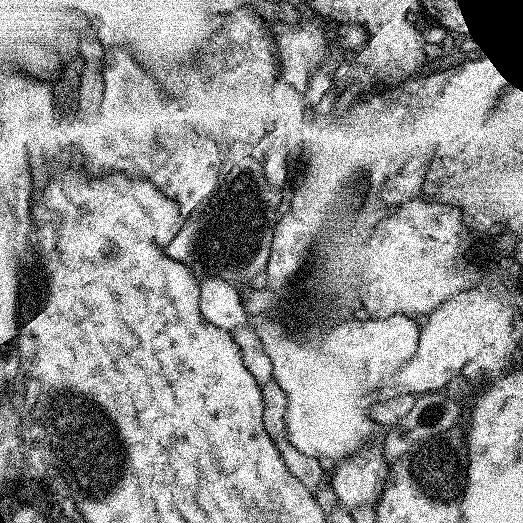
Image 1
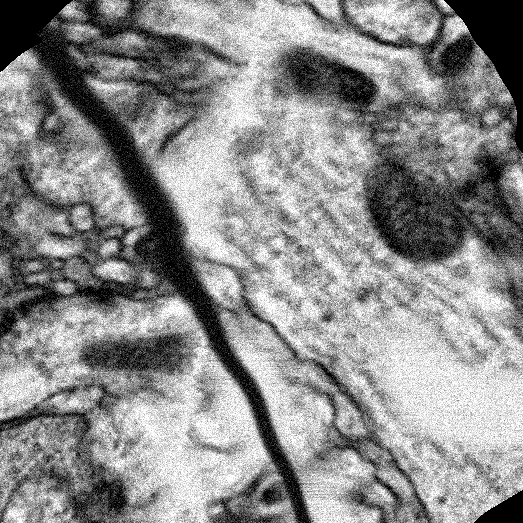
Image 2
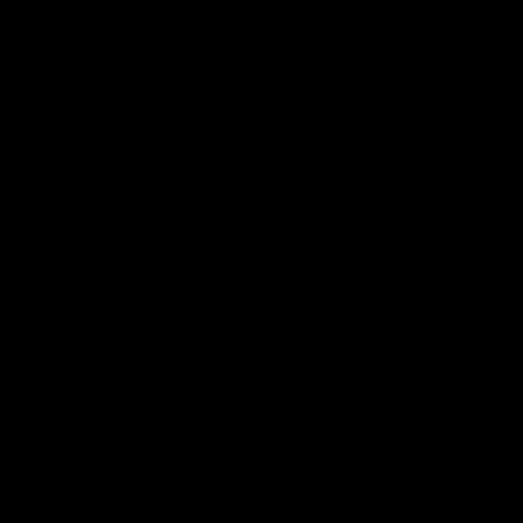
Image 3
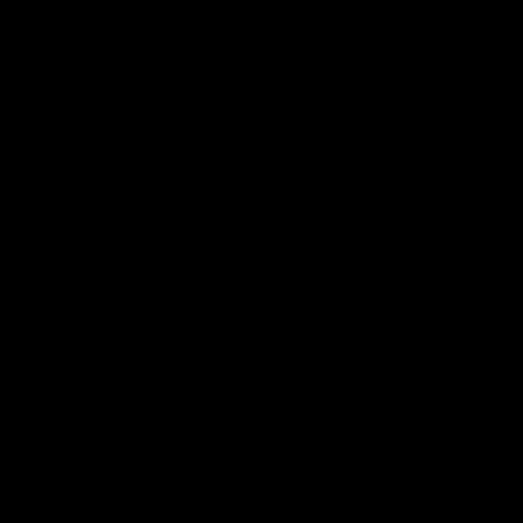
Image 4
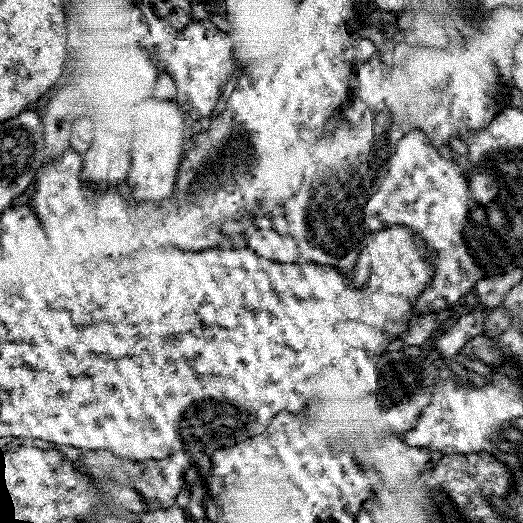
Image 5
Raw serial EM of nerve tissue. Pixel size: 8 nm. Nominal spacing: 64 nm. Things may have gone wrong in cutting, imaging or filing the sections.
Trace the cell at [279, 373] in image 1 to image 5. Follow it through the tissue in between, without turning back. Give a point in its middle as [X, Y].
[75, 219]

